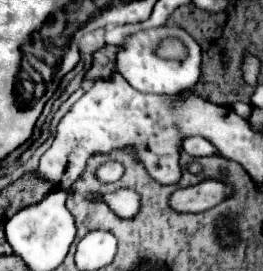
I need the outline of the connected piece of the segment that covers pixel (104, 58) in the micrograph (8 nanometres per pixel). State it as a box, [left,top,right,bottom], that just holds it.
[88,46,114,78]

